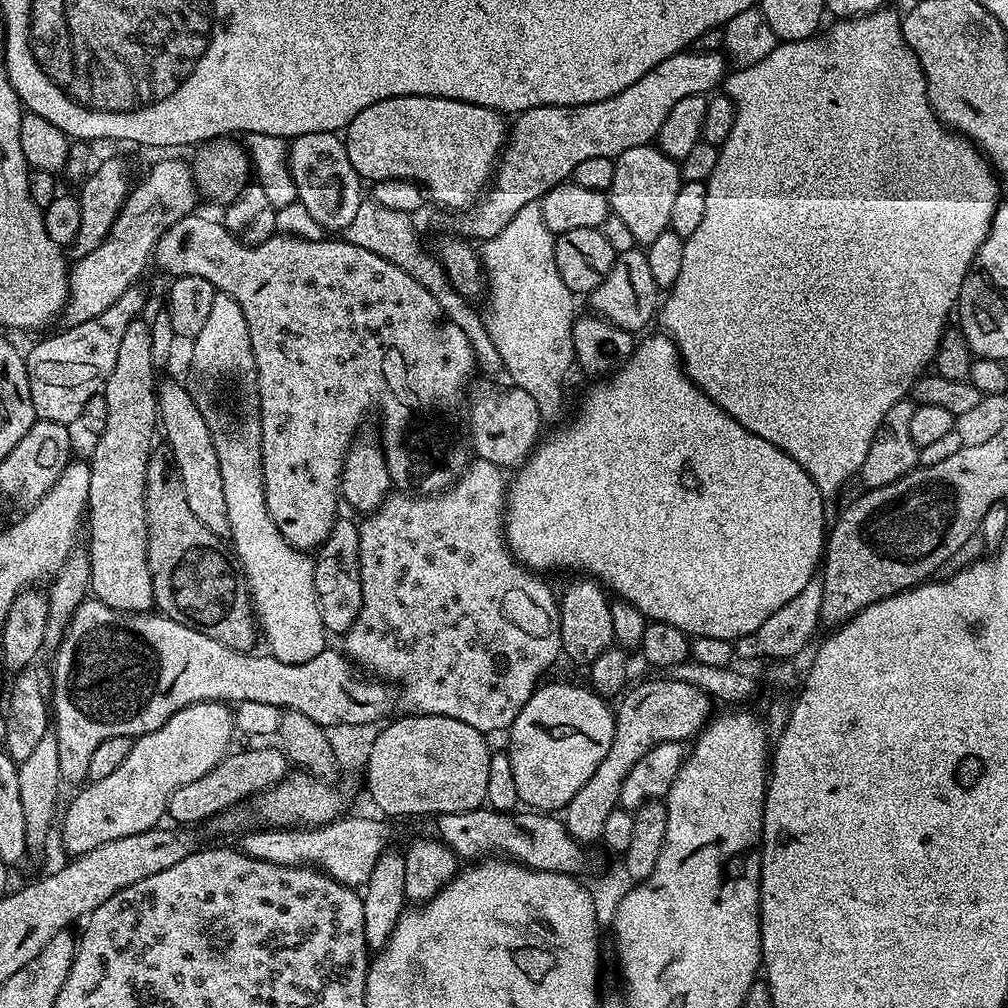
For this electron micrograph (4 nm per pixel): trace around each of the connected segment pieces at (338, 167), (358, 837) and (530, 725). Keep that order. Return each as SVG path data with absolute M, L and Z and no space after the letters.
M311 132L295 137L289 143L288 165L294 178L299 207L308 211L309 218L318 227L329 228L332 231L329 233L345 230L353 221L362 199L362 178L346 154L343 139L333 132Z
M348 816L331 820L329 824L315 826L297 826L295 828L261 827L261 832L248 832L238 841L240 851L247 856L257 856L260 860L272 860L275 864L298 864L319 868L327 876L332 876L339 884L359 889L368 883L373 866L378 862L381 852L389 847L388 828L371 820L368 816Z
M547 684L537 687L526 706L522 706L518 718L514 718L506 736L509 740L506 751L510 758L510 766L514 766L514 786L518 786L519 803L529 809L552 814L567 806L570 798L574 798L574 794L578 794L578 790L582 790L582 786L590 782L590 774L598 770L602 758L606 758L610 742L614 742L616 717L613 709L608 709L609 701L591 687Z

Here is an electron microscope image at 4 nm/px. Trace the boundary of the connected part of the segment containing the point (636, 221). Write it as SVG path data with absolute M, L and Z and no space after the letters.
M655 143L634 146L615 157L615 161L614 182L608 187L606 193L611 215L622 218L622 222L626 222L626 227L629 228L630 234L634 234L637 245L646 246L650 242L654 242L654 238L658 238L658 234L669 231L670 213L672 213L682 183L680 165L669 158Z

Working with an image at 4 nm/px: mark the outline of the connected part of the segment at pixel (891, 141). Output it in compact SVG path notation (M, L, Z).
M885 6L879 8L877 12L871 12L865 16L837 19L836 25L828 33L825 31L815 38L777 43L776 48L766 58L754 62L753 65L746 65L733 71L733 76L732 73L725 75L722 92L723 95L732 99L736 107L734 127L730 130L730 138L726 138L726 142L719 145L718 166L714 166L714 174L710 174L710 178L706 182L706 210L702 222L698 226L698 230L694 230L694 234L687 236L684 241L682 270L678 274L678 282L674 282L672 289L663 297L662 307L658 312L659 323L664 323L663 331L675 340L680 351L680 361L684 363L684 370L692 381L719 408L726 410L726 414L730 414L730 418L734 418L734 422L738 422L746 430L750 430L750 434L758 434L758 438L766 438L766 442L778 446L778 450L782 450L786 454L790 454L790 458L794 458L794 462L798 462L798 466L802 466L802 470L806 470L806 474L810 474L810 478L814 478L814 486L818 486L818 490L825 494L838 491L851 476L853 479L857 475L858 469L866 458L866 450L870 446L882 418L886 418L886 410L890 410L890 406L894 406L896 400L905 399L911 393L913 384L925 375L927 368L924 367L927 364L929 367L935 361L942 334L950 324L948 315L951 312L953 315L954 309L957 307L964 279L972 270L972 263L982 246L982 242L986 242L996 209L1002 203L999 184L1001 181L996 172L993 171L991 164L984 159L983 152L968 137L952 131L936 117L936 112L928 103L926 78L922 74L920 59L904 41L901 17L895 16L890 8Z

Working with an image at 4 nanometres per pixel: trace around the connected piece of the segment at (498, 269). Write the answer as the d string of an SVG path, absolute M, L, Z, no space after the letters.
M535 203L522 206L500 233L478 248L486 273L488 312L492 315L483 317L485 329L501 355L503 371L512 379L509 381L534 398L544 418L559 410L563 380L576 359L572 325L578 317L577 297L558 274L555 245L556 236L543 221L539 203Z

